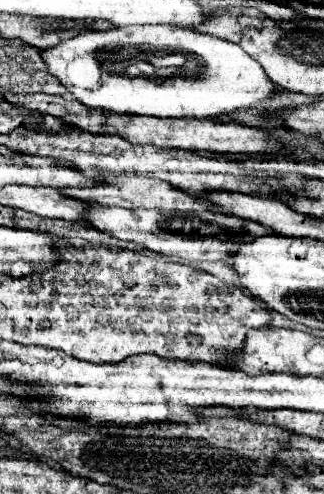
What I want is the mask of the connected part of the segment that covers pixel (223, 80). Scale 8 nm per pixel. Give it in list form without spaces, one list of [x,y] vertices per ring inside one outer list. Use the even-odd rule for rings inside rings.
[[[125,26],[125,28],[111,28],[107,32],[87,30],[87,32],[81,32],[81,34],[73,36],[73,38],[69,38],[69,40],[65,40],[65,42],[59,42],[57,46],[49,46],[49,48],[41,50],[41,58],[47,64],[49,74],[53,74],[67,88],[67,94],[71,94],[77,102],[81,102],[81,104],[85,104],[89,108],[101,108],[101,110],[111,110],[111,112],[119,112],[119,114],[145,114],[145,116],[161,116],[161,118],[167,118],[167,116],[175,116],[175,118],[215,118],[215,116],[221,116],[221,114],[235,112],[239,108],[257,106],[265,98],[271,98],[271,96],[275,96],[279,92],[277,84],[273,84],[265,76],[261,64],[257,60],[249,58],[249,54],[245,54],[245,50],[241,50],[237,44],[221,40],[221,38],[215,38],[215,36],[209,36],[209,34],[201,34],[201,32],[195,32],[195,30],[189,30],[189,28]]]

